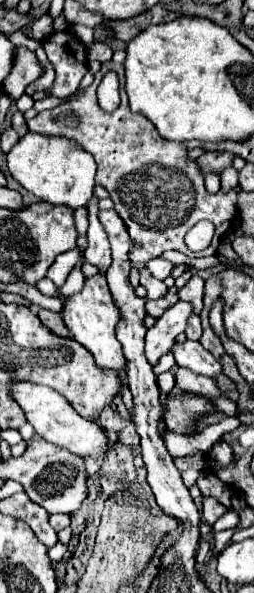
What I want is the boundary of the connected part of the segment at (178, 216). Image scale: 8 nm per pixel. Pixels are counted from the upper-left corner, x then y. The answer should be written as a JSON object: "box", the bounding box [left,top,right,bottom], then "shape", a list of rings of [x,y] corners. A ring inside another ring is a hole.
{"box":[28,61,236,300],"shape":[[[112,61],[102,63],[100,70],[94,75],[94,81],[80,96],[74,100],[40,112],[36,118],[28,120],[28,128],[32,132],[42,132],[46,136],[66,136],[74,138],[82,144],[86,152],[90,152],[96,160],[97,170],[95,176],[96,184],[104,187],[112,202],[118,216],[124,220],[128,234],[136,246],[130,250],[130,262],[138,272],[142,274],[142,286],[148,292],[150,300],[162,298],[168,292],[168,286],[152,278],[152,274],[146,270],[148,260],[158,258],[166,250],[178,250],[190,258],[196,256],[212,256],[218,250],[220,238],[230,230],[236,218],[236,196],[218,196],[210,194],[206,196],[204,188],[204,176],[194,160],[188,158],[186,150],[178,150],[174,142],[162,140],[158,132],[154,132],[154,124],[146,120],[140,114],[132,114],[129,108],[128,97],[125,91],[125,70],[123,65],[114,64]],[[110,70],[114,70],[119,78],[120,105],[112,114],[104,112],[98,106],[96,100],[97,86],[102,76]],[[64,112],[74,112],[80,120],[76,128],[60,126],[56,124],[56,118]],[[122,192],[122,196],[120,193]],[[200,220],[210,220],[216,226],[216,234],[212,238],[212,244],[202,252],[192,252],[184,244],[186,232]]]}

